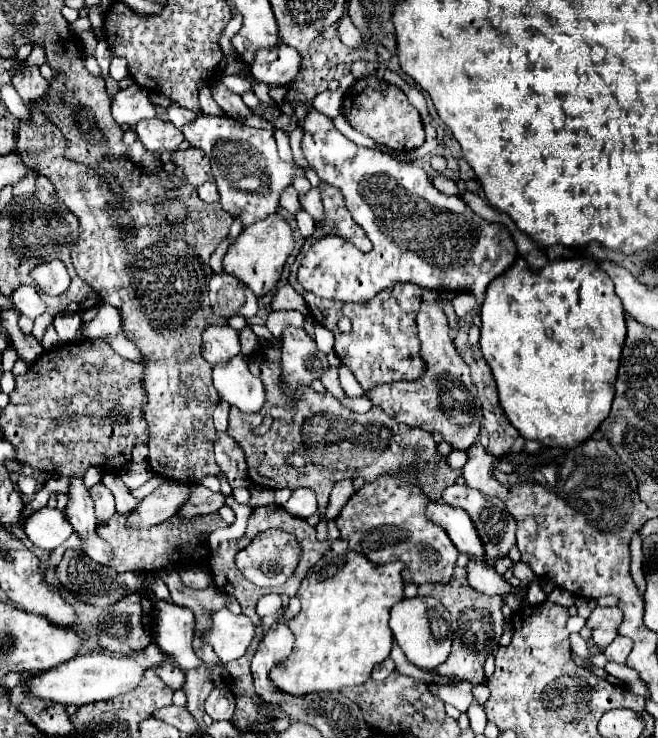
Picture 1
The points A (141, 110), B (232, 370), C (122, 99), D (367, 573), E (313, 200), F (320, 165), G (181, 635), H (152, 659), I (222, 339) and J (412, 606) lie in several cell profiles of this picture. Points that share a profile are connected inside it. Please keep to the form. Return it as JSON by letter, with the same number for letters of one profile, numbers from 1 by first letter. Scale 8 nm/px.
{"A":1,"B":2,"C":1,"D":3,"E":4,"F":5,"G":6,"H":7,"I":8,"J":9}

